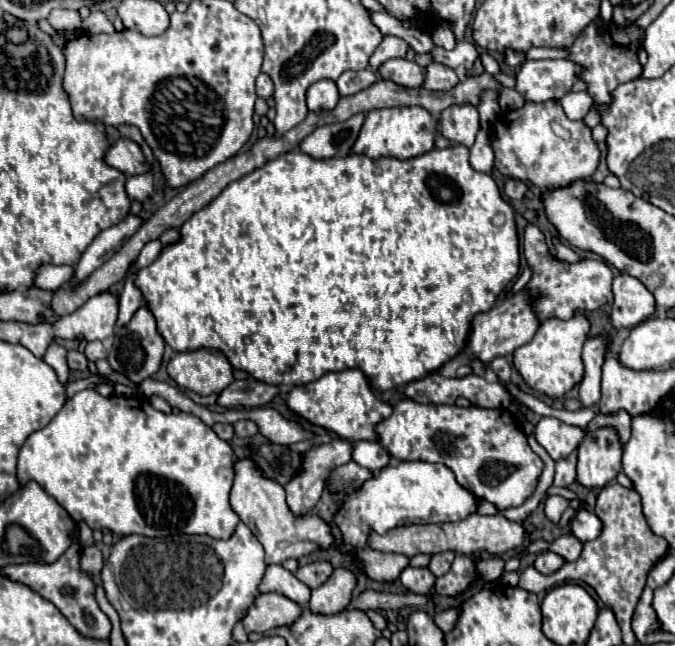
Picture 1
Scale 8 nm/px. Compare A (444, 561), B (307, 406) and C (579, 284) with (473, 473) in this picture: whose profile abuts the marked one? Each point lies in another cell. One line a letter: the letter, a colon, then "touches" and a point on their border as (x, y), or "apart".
A: apart
B: touches (381, 421)
C: apart

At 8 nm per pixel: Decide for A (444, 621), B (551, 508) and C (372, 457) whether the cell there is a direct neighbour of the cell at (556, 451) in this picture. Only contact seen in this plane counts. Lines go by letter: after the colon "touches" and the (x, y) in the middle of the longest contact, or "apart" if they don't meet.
A: apart
B: apart
C: apart

